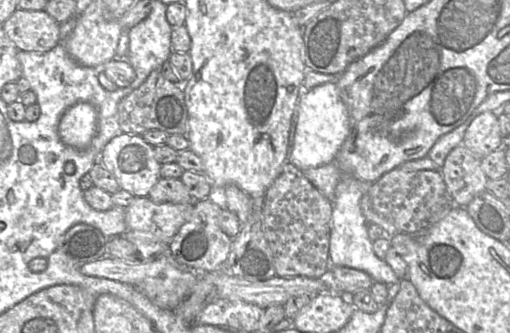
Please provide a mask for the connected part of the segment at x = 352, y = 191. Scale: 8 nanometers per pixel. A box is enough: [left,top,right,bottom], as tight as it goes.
[330,175,401,286]

